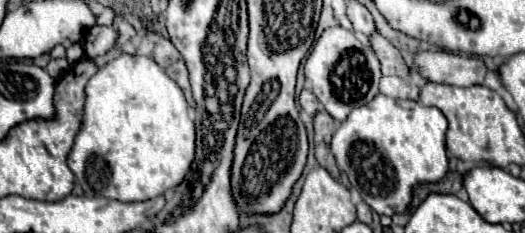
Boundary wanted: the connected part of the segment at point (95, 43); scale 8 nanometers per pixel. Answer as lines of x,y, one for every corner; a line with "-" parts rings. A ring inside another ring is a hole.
92,27
84,39
82,39
82,47
86,51
86,57
96,59
100,55
104,55
106,51
110,51
114,47
116,41
116,31
112,27

